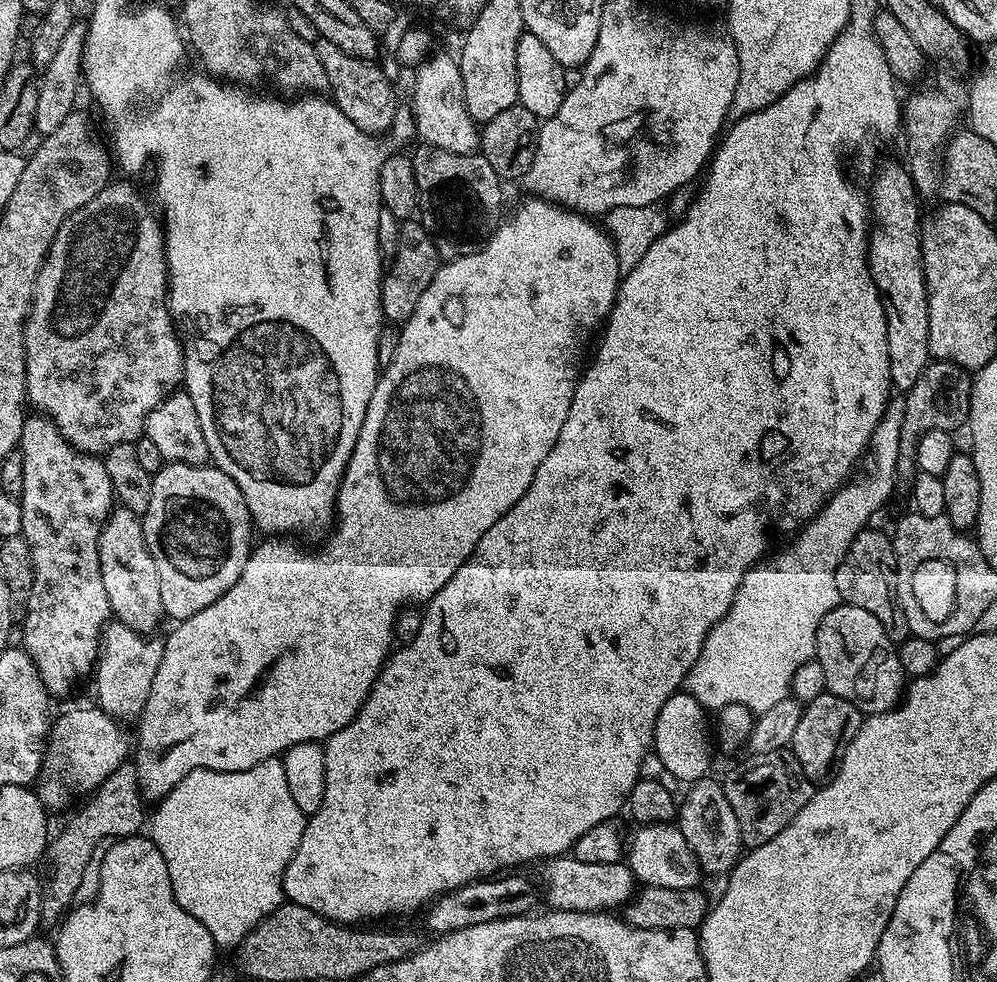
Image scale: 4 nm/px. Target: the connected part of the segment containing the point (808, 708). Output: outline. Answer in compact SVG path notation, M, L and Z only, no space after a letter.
M823 690L816 698L803 705L801 721L798 722L798 728L794 731L790 751L798 758L798 766L802 766L806 778L810 778L812 785L823 786L835 776L846 754L848 744L856 737L861 723L862 714L854 705L846 702L846 698L838 698L833 692L827 690Z

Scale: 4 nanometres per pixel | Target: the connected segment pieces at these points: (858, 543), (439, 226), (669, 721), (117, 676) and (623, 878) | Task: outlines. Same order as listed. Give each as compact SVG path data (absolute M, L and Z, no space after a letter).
M865 530L856 535L850 550L846 550L836 571L836 585L843 603L870 610L870 614L874 614L874 618L882 622L882 630L886 630L892 643L899 646L908 639L910 633L906 614L902 610L900 599L896 596L895 566L896 555L891 535L887 531Z
M421 143L417 152L411 153L414 178L418 182L418 219L430 234L441 261L457 260L466 254L474 254L491 238L497 224L501 223L500 211L504 208L504 188L500 176L479 154L450 154L450 150L438 150L438 146Z
M686 690L678 691L668 698L659 711L653 736L654 752L658 754L660 766L678 777L682 784L693 784L705 779L709 775L712 760L710 742L712 726L707 709Z
M109 622L100 636L100 654L96 658L94 681L96 680L95 703L116 720L135 721L150 698L150 686L154 684L154 674L158 672L158 662L164 657L164 640L136 632L130 626L119 622Z
M565 854L553 856L543 861L539 883L542 885L542 896L548 899L547 907L557 912L602 912L620 910L632 899L638 888L634 873L627 863L611 864L610 862L578 862L575 856Z

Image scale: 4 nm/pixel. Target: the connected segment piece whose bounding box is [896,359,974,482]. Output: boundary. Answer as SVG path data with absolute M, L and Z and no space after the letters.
M933 359L926 366L926 370L922 370L918 382L914 382L914 386L907 389L904 396L906 414L902 422L902 442L898 450L896 467L896 475L901 481L911 481L917 471L916 447L922 434L930 430L955 433L956 428L963 429L967 425L973 379L973 373L967 368L958 366L954 362Z

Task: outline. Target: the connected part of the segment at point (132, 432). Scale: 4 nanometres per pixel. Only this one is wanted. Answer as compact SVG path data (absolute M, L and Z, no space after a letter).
M109 182L97 196L74 210L64 219L62 226L58 226L58 234L54 234L54 242L36 276L32 304L24 320L27 403L31 407L33 404L37 413L53 420L66 442L73 444L80 452L103 454L119 444L139 440L145 435L144 423L148 421L148 415L158 407L166 394L177 391L184 379L184 346L172 319L172 312L168 309L168 259L164 253L164 229L153 205L149 201L148 204L134 185Z

